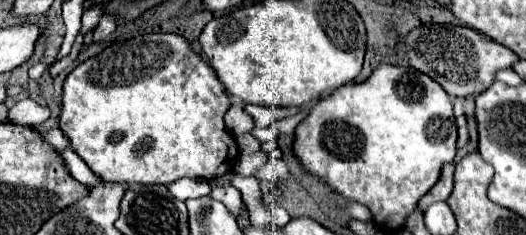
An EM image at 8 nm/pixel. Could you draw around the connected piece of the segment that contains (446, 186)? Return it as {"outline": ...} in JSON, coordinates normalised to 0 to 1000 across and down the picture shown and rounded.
{"outline":[[[848,698],[844,723],[840,723],[840,749],[833,766],[833,783],[798,843],[795,860],[795,885],[798,894],[810,894],[817,877],[817,860],[833,860],[833,851],[852,851],[852,834],[859,826],[859,791],[863,791],[863,698]]]}

